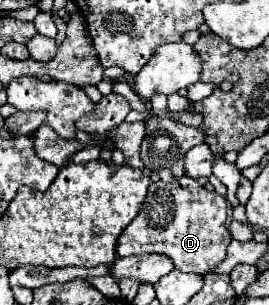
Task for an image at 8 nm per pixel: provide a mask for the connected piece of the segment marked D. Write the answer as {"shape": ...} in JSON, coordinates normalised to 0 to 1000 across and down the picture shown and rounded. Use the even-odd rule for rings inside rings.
{"shape":[[[684,574],[639,600],[558,600],[550,639],[513,711],[439,777],[431,830],[446,843],[520,830],[595,830],[647,856],[647,875],[699,895],[766,902],[840,849],[840,810],[862,790],[840,751],[848,666],[810,633],[766,626],[729,587]]]}

